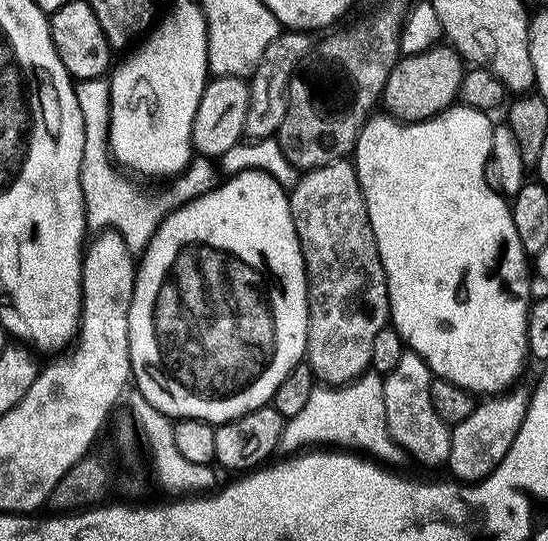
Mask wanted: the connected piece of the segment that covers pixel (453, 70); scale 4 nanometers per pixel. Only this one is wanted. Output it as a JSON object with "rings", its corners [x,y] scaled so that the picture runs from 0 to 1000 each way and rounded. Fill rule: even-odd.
{"rings":[[[794,85],[783,96],[765,104],[734,104],[726,120],[715,129],[715,144],[708,144],[708,159],[697,176],[697,192],[703,205],[717,220],[732,222],[735,229],[772,229],[777,222],[792,222],[797,214],[808,214],[812,207],[819,207],[838,190],[843,153],[852,131],[850,113],[819,85]]]}

